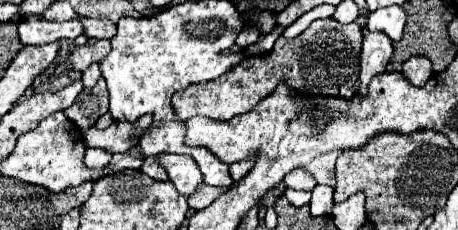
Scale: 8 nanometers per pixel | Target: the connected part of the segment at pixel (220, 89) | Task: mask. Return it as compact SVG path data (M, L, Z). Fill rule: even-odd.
M333 17L313 21L299 37L279 37L275 47L263 55L247 55L237 67L219 79L193 83L173 95L177 119L191 119L205 115L217 121L227 121L239 113L247 113L263 97L273 93L279 81L289 83L293 89L313 95L341 95L351 99L359 79L359 53L361 53L361 27L357 23L339 23Z

